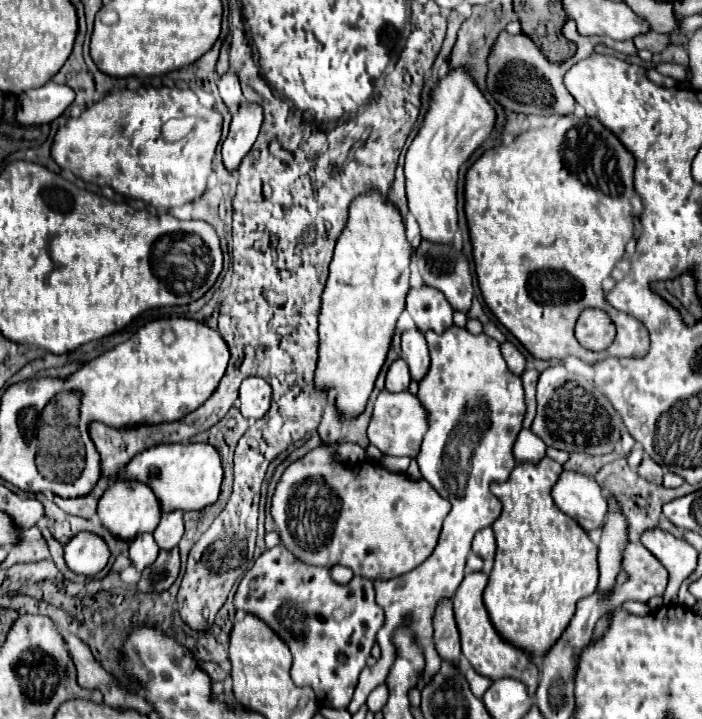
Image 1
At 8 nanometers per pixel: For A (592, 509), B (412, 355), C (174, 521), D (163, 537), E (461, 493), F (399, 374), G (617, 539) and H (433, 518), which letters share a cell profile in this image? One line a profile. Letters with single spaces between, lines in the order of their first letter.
A
B
C D
E
F
G
H

